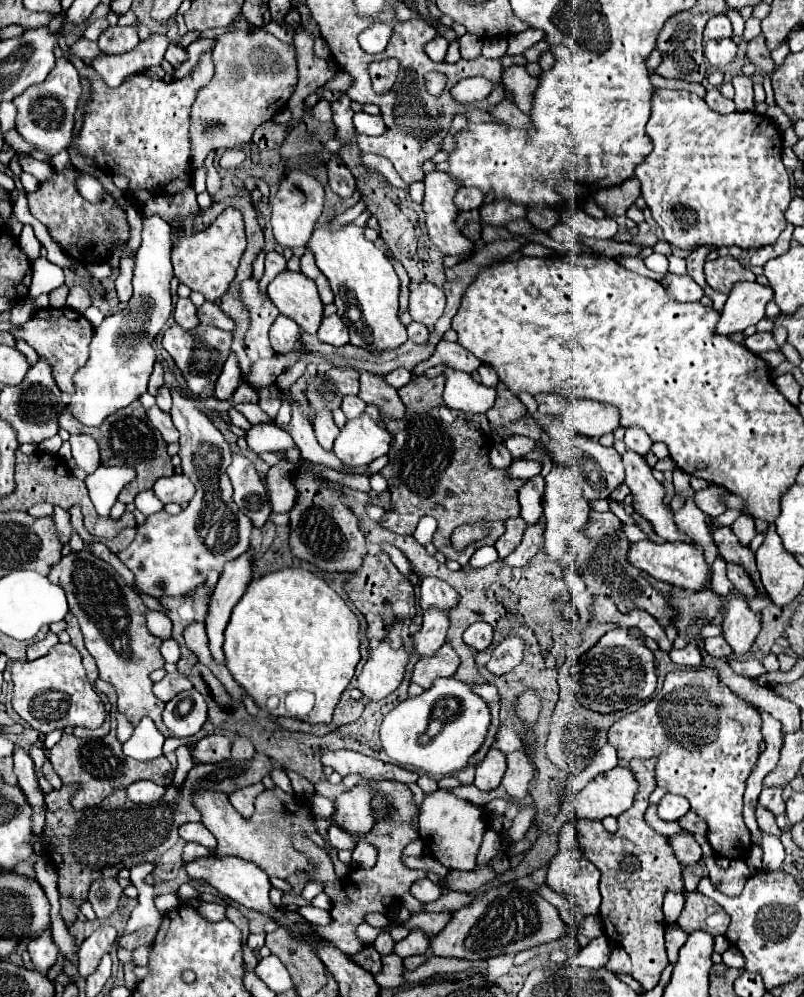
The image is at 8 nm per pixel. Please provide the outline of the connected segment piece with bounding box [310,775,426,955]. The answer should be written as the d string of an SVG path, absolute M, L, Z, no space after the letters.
M346 775L338 785L332 785L328 781L320 781L314 787L316 787L318 795L334 801L334 797L338 797L338 793L344 793L346 789L350 789L354 785L368 785L370 789L374 789L374 817L378 817L378 825L374 825L374 829L370 829L370 833L356 837L356 841L366 841L366 843L374 845L378 851L378 863L368 871L350 871L344 877L342 885L344 885L344 893L348 895L350 903L348 905L340 905L340 903L332 905L332 909L330 909L332 921L328 925L310 923L310 927L322 939L328 939L334 947L340 947L340 951L346 955L358 953L364 947L356 937L356 925L364 921L366 913L372 913L372 911L386 913L396 903L396 899L400 899L402 893L410 891L410 885L414 881L426 877L426 871L414 871L402 863L404 847L418 839L418 831L412 825L412 819L416 817L418 807L414 803L414 795L408 789L408 785L398 783L398 781L370 781L370 779L364 779L358 775Z

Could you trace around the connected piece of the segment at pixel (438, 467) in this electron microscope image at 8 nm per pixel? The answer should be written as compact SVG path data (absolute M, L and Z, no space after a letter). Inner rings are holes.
M424 375L416 377L398 391L406 407L406 415L402 419L386 417L380 411L380 417L392 435L392 447L388 451L390 463L380 471L386 477L388 489L392 493L392 511L384 515L380 525L392 529L394 533L412 535L418 521L424 515L430 515L438 521L438 529L432 539L436 549L444 553L446 559L454 559L460 565L466 565L478 547L494 545L496 539L504 535L504 519L520 515L518 489L524 485L524 481L510 479L506 469L492 469L488 465L488 439L470 427L466 413L446 407L442 389L442 375L434 379L426 379ZM480 519L492 521L490 535L464 551L452 549L452 531L458 525L476 523Z

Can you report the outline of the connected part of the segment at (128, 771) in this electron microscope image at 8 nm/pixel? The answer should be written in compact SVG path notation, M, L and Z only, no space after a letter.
M98 679L96 689L100 693L107 695L112 706L110 711L110 733L104 739L78 739L74 735L64 733L60 743L56 743L56 747L52 747L52 751L50 751L50 763L52 763L54 771L56 771L56 775L62 779L62 783L78 787L74 791L72 799L70 799L74 809L78 809L78 811L90 809L94 805L100 805L114 789L128 787L128 785L132 785L136 781L154 781L154 783L158 783L162 787L168 787L172 783L172 779L174 779L172 765L164 755L156 757L154 761L134 761L132 757L126 757L122 753L122 743L118 741L116 731L114 731L114 727L117 724L115 717L117 711L115 688L112 685L108 685L106 681Z

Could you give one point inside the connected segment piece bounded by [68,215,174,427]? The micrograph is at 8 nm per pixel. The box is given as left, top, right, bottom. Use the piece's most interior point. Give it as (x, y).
(121, 359)

